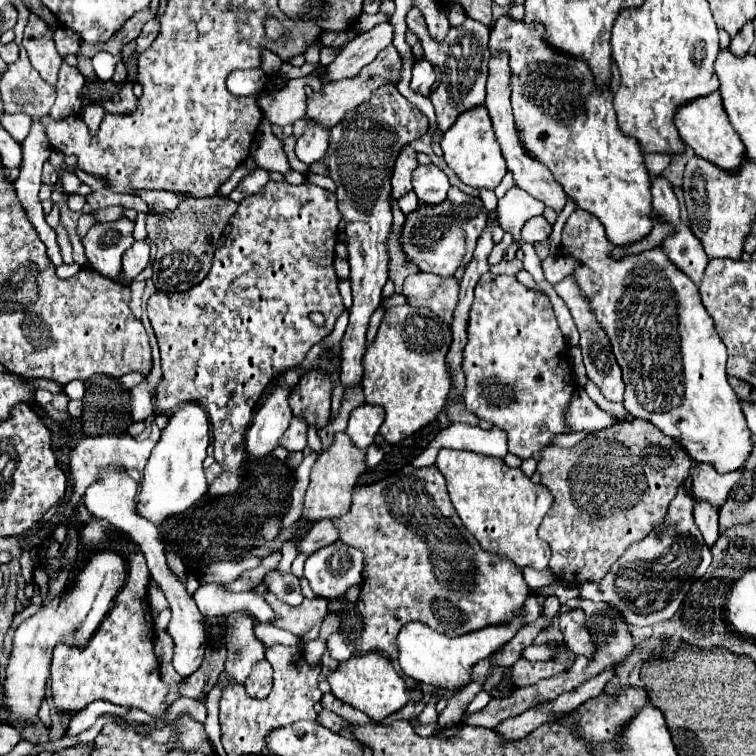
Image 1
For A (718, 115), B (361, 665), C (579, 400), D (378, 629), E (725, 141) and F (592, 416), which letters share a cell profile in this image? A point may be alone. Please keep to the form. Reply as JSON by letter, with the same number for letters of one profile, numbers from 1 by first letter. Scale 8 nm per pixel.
{"A":1,"B":2,"C":3,"D":4,"E":1,"F":3}

